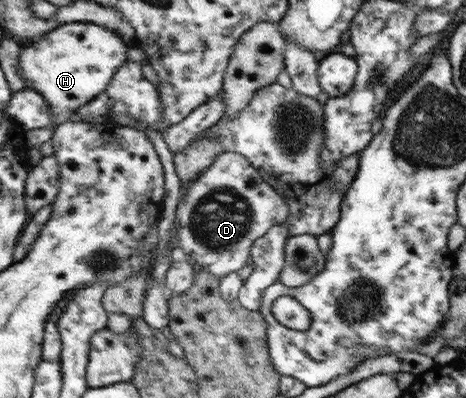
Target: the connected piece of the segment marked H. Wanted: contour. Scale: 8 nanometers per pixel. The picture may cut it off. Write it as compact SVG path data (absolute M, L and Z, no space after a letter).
M67 23L60 25L59 28L49 32L47 36L39 40L23 42L19 72L31 89L46 96L54 112L55 127L58 127L61 122L69 121L75 112L79 113L78 110L82 106L97 99L100 94L105 93L110 88L116 74L129 61L130 46L123 35L111 27L101 26L99 23Z

